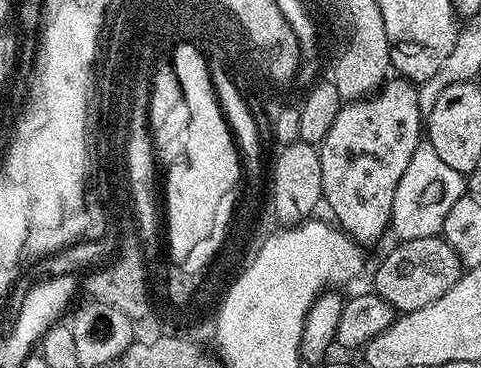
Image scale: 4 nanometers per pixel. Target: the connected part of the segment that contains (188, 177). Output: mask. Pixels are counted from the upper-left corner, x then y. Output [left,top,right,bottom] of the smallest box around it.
[162,42,242,255]

